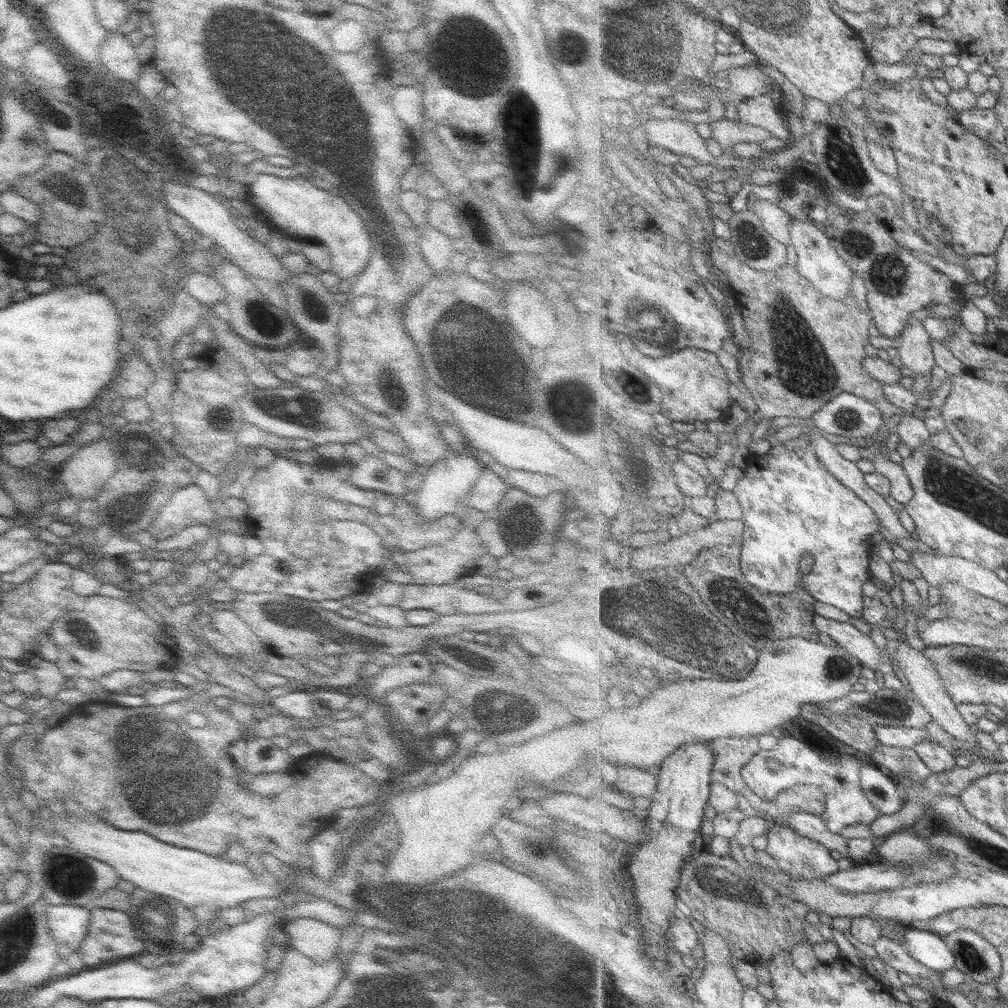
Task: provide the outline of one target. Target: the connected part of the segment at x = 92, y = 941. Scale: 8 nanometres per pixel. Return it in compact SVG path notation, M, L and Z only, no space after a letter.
M92 908L92 920L88 926L84 942L81 944L77 959L81 964L92 969L103 968L117 963L118 960L128 959L130 956L138 956L138 952L144 950L144 944L134 934L132 920L126 912L108 908Z

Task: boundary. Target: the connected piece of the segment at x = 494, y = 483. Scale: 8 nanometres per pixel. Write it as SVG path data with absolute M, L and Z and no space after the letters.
M480 462L480 466L482 466L482 476L476 482L476 486L472 488L470 500L466 501L470 508L480 510L480 516L483 516L499 509L504 494L508 492L508 484L482 462Z

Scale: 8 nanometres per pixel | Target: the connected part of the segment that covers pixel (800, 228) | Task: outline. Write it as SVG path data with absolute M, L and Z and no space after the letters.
M793 218L791 225L791 238L793 246L799 255L796 268L806 279L810 280L824 296L834 298L834 300L844 300L852 292L855 271L851 265L839 254L839 250L834 247L832 238L826 232L807 221L800 221Z

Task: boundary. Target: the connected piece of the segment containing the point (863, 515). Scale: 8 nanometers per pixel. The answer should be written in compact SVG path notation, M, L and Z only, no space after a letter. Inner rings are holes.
M809 441L790 450L786 444L770 449L762 460L764 466L756 470L750 467L746 476L738 480L733 492L740 500L745 512L745 541L742 549L744 575L750 584L763 593L783 595L802 592L802 587L817 601L832 604L851 616L864 614L864 586L873 576L871 558L874 554L873 536L880 530L880 517L856 492L844 485L820 460L816 447ZM804 556L814 556L816 565L807 570Z

